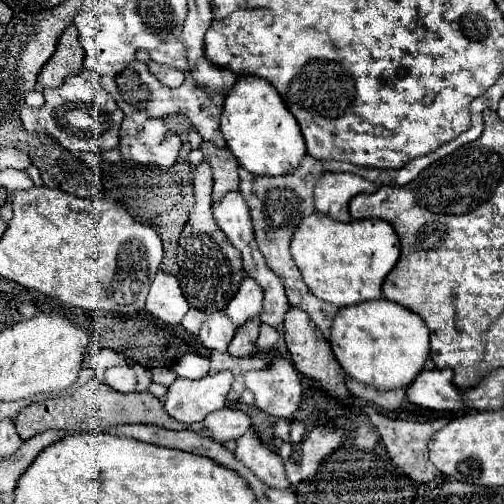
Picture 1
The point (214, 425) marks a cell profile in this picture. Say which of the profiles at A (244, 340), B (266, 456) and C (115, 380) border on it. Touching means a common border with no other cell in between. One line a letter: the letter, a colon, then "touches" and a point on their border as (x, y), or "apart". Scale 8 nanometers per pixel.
A: apart
B: touches (243, 434)
C: apart

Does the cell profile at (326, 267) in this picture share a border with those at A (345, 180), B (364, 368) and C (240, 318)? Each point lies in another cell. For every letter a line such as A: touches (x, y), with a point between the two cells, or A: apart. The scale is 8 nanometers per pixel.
A: touches (331, 217)
B: touches (361, 303)
C: apart

